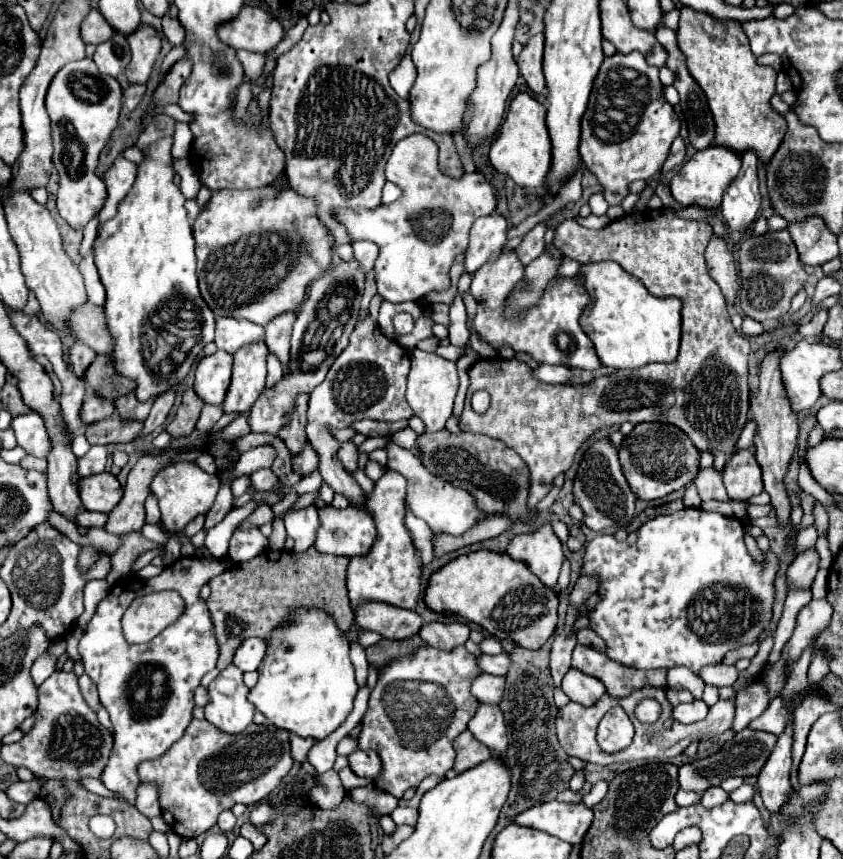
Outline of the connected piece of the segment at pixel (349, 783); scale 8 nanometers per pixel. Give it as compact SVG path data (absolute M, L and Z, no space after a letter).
M349 767L341 769L341 771L339 771L339 777L341 777L341 781L343 781L343 787L345 787L345 789L355 789L355 787L365 787L365 785L369 785L369 781L367 781L367 779L357 777Z

